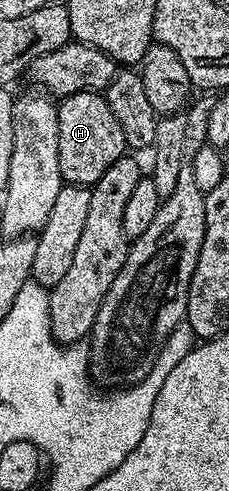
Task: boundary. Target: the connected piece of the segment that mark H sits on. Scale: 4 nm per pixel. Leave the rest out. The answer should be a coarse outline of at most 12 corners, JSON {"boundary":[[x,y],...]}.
{"boundary":[[102,93],[58,105],[60,173],[92,187],[127,143]]}

